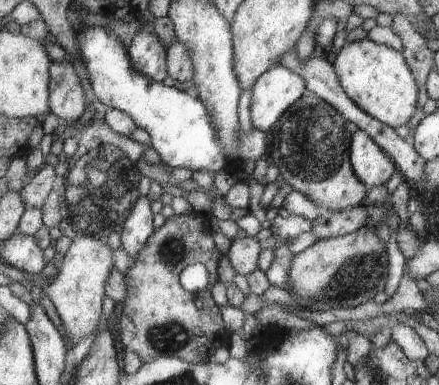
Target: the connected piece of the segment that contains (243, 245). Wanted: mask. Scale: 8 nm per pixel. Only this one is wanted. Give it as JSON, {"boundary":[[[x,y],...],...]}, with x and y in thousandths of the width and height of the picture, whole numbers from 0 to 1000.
{"boundary":[[[549,603],[533,629],[528,626],[517,665],[535,709],[560,717],[590,694],[592,657],[590,626],[583,613],[572,616]]]}

